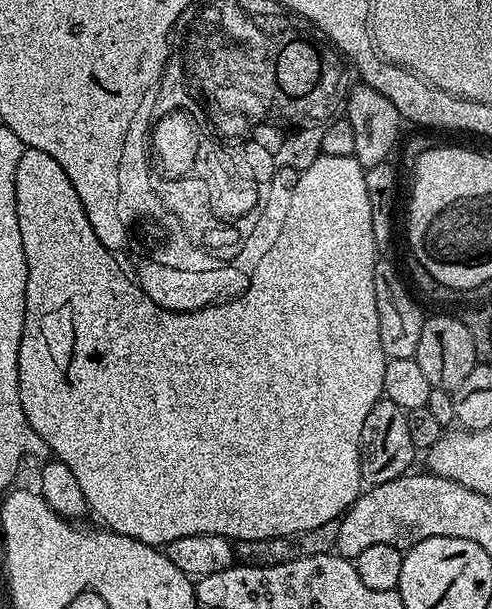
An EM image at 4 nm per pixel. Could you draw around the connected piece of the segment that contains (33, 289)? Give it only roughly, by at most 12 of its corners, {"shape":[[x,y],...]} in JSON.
{"shape":[[18,160],[22,408],[115,534],[337,521],[388,359],[365,167],[167,310]]}

